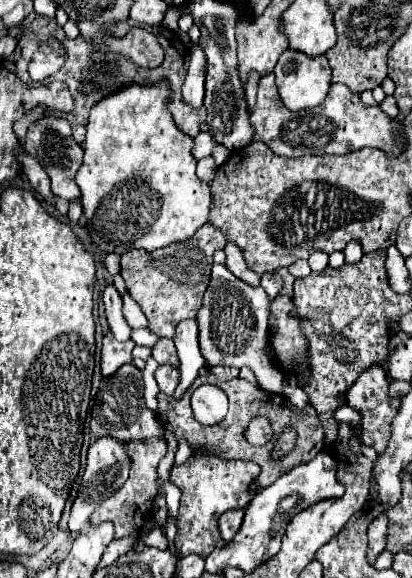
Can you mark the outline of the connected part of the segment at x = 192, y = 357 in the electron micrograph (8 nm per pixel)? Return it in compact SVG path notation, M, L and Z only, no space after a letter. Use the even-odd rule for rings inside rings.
M184 320L182 324L176 326L174 338L172 338L178 358L180 358L180 366L182 366L182 378L174 390L174 398L180 400L184 396L184 392L190 388L190 384L194 382L194 378L198 376L198 370L206 364L202 360L200 348L198 348L198 326L196 320Z

